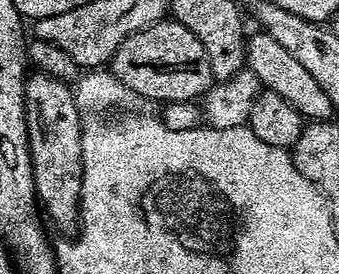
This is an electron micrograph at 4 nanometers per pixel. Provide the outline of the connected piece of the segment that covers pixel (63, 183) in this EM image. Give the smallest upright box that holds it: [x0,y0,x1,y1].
[25,73,83,231]

